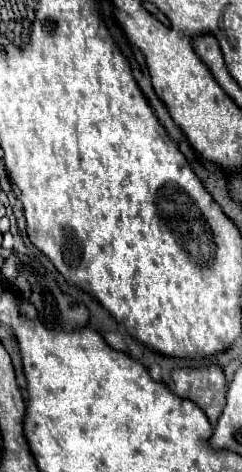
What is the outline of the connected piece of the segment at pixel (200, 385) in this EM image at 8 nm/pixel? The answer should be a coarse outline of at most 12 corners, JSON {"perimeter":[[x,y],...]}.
{"perimeter":[[217,365],[173,371],[175,395],[215,427],[225,405]]}

